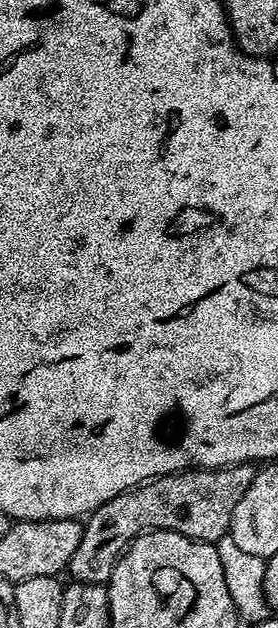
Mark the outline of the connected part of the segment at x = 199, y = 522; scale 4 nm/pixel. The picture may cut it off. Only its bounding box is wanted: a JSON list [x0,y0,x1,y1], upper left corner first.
[67,464,258,584]

